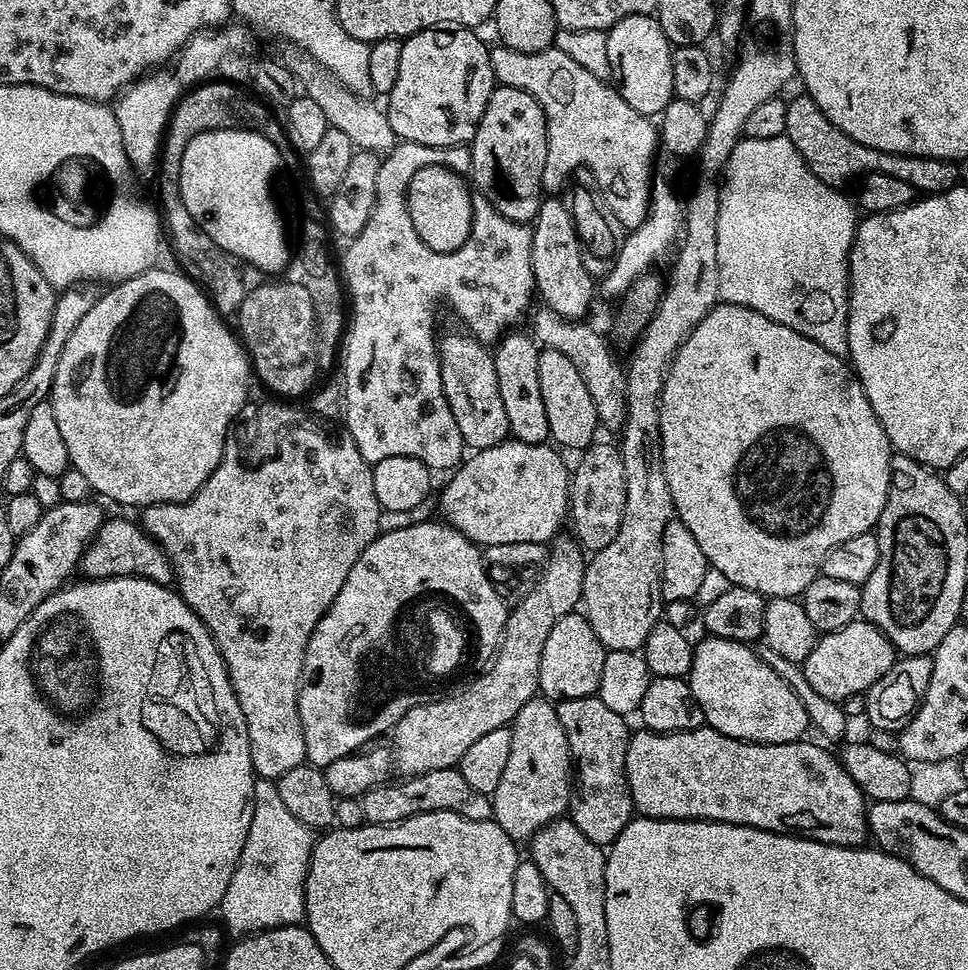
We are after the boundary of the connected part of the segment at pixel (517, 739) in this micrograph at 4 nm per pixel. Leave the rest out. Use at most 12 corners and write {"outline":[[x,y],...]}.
{"outline":[[556,704],[512,719],[492,819],[531,841],[569,811],[572,755]]}

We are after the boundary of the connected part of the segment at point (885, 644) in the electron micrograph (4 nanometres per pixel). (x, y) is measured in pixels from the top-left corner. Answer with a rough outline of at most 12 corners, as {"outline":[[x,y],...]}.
{"outline":[[857,618],[823,633],[802,667],[822,698],[867,693],[897,659]]}

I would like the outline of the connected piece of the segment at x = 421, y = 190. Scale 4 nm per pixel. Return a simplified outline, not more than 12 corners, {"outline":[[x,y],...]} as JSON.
{"outline":[[422,164],[404,195],[411,228],[453,252],[472,233],[469,181]]}

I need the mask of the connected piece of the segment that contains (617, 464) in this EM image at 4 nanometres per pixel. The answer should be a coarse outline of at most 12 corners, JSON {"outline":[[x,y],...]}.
{"outline":[[593,442],[570,472],[570,528],[602,551],[626,510],[615,443]]}

